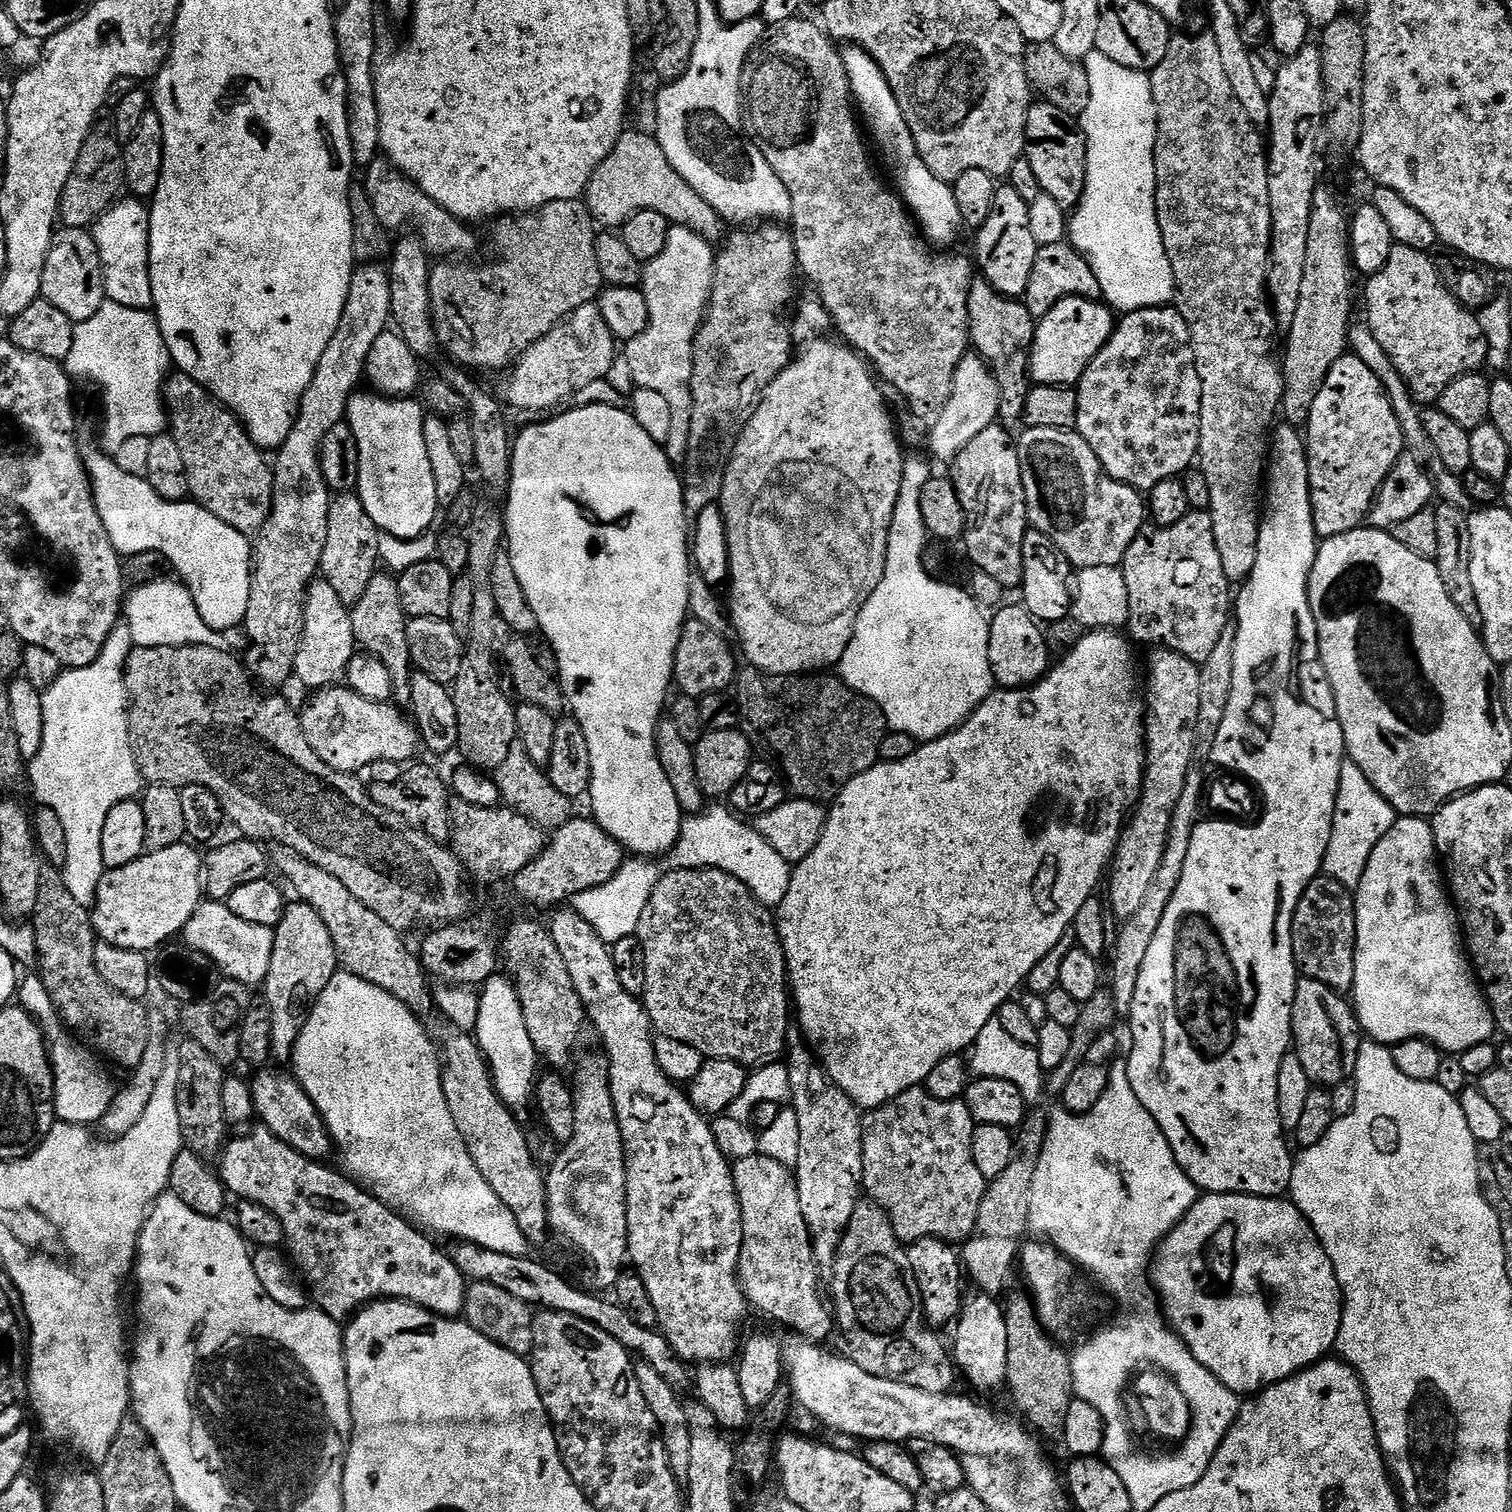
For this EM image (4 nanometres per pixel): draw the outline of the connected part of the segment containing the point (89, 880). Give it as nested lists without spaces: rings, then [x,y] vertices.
[[[127,623],[117,624],[106,638],[106,647],[100,657],[85,668],[69,668],[61,671],[59,678],[42,692],[42,750],[26,768],[27,779],[32,779],[39,803],[54,810],[62,818],[66,830],[66,862],[62,875],[66,890],[82,906],[91,909],[96,901],[98,882],[102,882],[106,871],[102,862],[102,826],[106,826],[106,814],[122,802],[139,797],[142,792],[142,777],[128,733],[128,695],[124,686],[124,665],[133,650],[132,635]]]

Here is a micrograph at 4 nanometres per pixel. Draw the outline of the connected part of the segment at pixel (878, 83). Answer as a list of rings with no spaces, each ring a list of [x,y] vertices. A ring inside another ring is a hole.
[[[855,46],[845,47],[842,55],[855,107],[870,136],[872,131],[877,146],[884,151],[884,156],[892,167],[892,176],[896,179],[895,191],[914,217],[923,239],[932,246],[954,241],[956,235],[962,232],[962,221],[958,214],[958,202],[954,202],[952,184],[930,174],[930,166],[922,162],[918,146],[914,146],[910,126],[906,126],[906,118],[902,118],[902,106],[898,106],[898,98],[894,98],[894,90],[890,90],[890,82],[886,82],[878,62],[874,62],[870,54]]]

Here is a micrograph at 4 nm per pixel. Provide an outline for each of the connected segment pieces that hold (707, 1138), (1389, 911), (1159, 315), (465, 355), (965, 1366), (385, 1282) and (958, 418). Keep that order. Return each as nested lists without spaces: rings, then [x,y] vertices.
[[[556,910],[551,913],[552,924],[550,931],[554,938],[554,946],[558,954],[566,962],[566,970],[570,970],[570,978],[574,982],[574,990],[580,995],[580,1000],[584,1004],[587,1019],[596,1027],[596,1032],[600,1035],[600,1040],[604,1043],[602,1049],[606,1057],[608,1066],[608,1085],[612,1091],[614,1110],[617,1111],[618,1126],[621,1128],[622,1142],[624,1143],[625,1168],[626,1168],[626,1220],[628,1226],[628,1255],[631,1267],[640,1275],[642,1282],[646,1282],[646,1290],[650,1290],[650,1302],[654,1302],[654,1310],[658,1310],[658,1328],[664,1336],[674,1346],[674,1350],[680,1355],[681,1360],[692,1366],[701,1364],[722,1364],[731,1361],[737,1355],[738,1349],[742,1344],[740,1336],[740,1323],[747,1318],[750,1313],[748,1297],[744,1294],[744,1289],[740,1287],[740,1277],[737,1275],[740,1270],[740,1247],[744,1241],[744,1231],[742,1230],[742,1210],[740,1209],[740,1199],[736,1193],[736,1183],[732,1177],[732,1164],[727,1156],[718,1150],[718,1142],[714,1142],[711,1123],[706,1119],[704,1113],[699,1112],[692,1101],[688,1098],[688,1093],[676,1081],[671,1080],[658,1066],[658,1058],[654,1054],[654,1029],[652,1019],[648,1016],[648,1011],[644,1009],[643,1003],[637,997],[631,996],[626,992],[625,987],[618,980],[618,970],[615,969],[613,960],[613,949],[605,944],[604,940],[576,912],[571,910]]]
[[[1400,816],[1390,830],[1374,846],[1374,854],[1370,854],[1370,862],[1366,862],[1366,874],[1362,874],[1362,882],[1354,889],[1356,897],[1356,973],[1354,974],[1354,1011],[1363,1035],[1369,1041],[1389,1046],[1400,1044],[1403,1040],[1428,1040],[1435,1044],[1444,1054],[1459,1054],[1470,1050],[1470,1046],[1487,1044],[1493,1039],[1492,1032],[1497,1031],[1496,1019],[1492,1016],[1492,1008],[1488,1005],[1488,997],[1476,978],[1472,961],[1466,951],[1466,941],[1462,935],[1462,925],[1456,911],[1456,905],[1446,887],[1446,876],[1436,854],[1436,843],[1431,823],[1419,816]]]
[[[1174,306],[1123,313],[1106,346],[1094,354],[1075,389],[1078,398],[1075,431],[1086,438],[1105,472],[1119,484],[1150,490],[1158,482],[1179,477],[1193,467],[1200,451],[1202,378],[1198,378],[1198,366],[1194,362],[1190,330]]]
[[[583,199],[578,200],[559,200],[558,202],[550,202],[546,206],[537,208],[535,212],[525,212],[523,214],[509,214],[495,221],[496,233],[493,234],[492,240],[496,243],[496,252],[500,257],[492,260],[489,264],[472,264],[476,262],[440,262],[431,269],[429,274],[429,296],[432,303],[432,320],[433,326],[436,328],[439,343],[445,348],[448,347],[452,351],[452,356],[456,360],[461,360],[463,367],[468,370],[472,368],[485,368],[488,372],[500,372],[511,369],[516,361],[524,355],[526,350],[530,350],[530,346],[534,346],[534,342],[538,342],[546,334],[550,334],[550,330],[554,330],[554,326],[558,326],[567,318],[574,310],[578,310],[582,306],[593,303],[599,297],[602,289],[605,287],[602,278],[602,270],[598,268],[598,258],[596,257],[596,238],[598,235],[598,225],[588,213],[587,203]]]
[[[983,1294],[969,1295],[965,1299],[958,1319],[955,1321],[956,1328],[956,1352],[954,1348],[954,1363],[959,1375],[964,1376],[980,1392],[992,1392],[995,1388],[1003,1389],[1006,1384],[1006,1318],[1004,1309],[999,1299]]]
[[[256,1126],[248,1131],[252,1130],[225,1143],[218,1157],[220,1178],[233,1197],[266,1206],[266,1210],[282,1222],[287,1255],[298,1269],[315,1307],[338,1322],[347,1321],[362,1306],[377,1300],[407,1300],[435,1316],[456,1318],[463,1313],[469,1281],[445,1249],[443,1252],[435,1248],[419,1227],[413,1226],[347,1175],[327,1168],[327,1163],[303,1156],[266,1127]]]
[[[975,354],[964,356],[962,362],[958,364],[958,370],[954,376],[954,386],[950,390],[950,398],[946,402],[942,414],[930,426],[929,432],[932,433],[928,436],[928,448],[938,459],[951,462],[964,447],[968,446],[974,438],[977,438],[978,434],[981,434],[982,430],[995,425],[999,415],[1000,391],[994,374],[988,368],[988,363]]]

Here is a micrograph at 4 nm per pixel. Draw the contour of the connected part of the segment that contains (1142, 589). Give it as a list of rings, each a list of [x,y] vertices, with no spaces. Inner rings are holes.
[[[1189,510],[1174,526],[1141,528],[1126,550],[1122,567],[1130,594],[1127,635],[1137,645],[1168,648],[1204,664],[1234,612],[1234,592],[1214,546],[1212,513]]]

